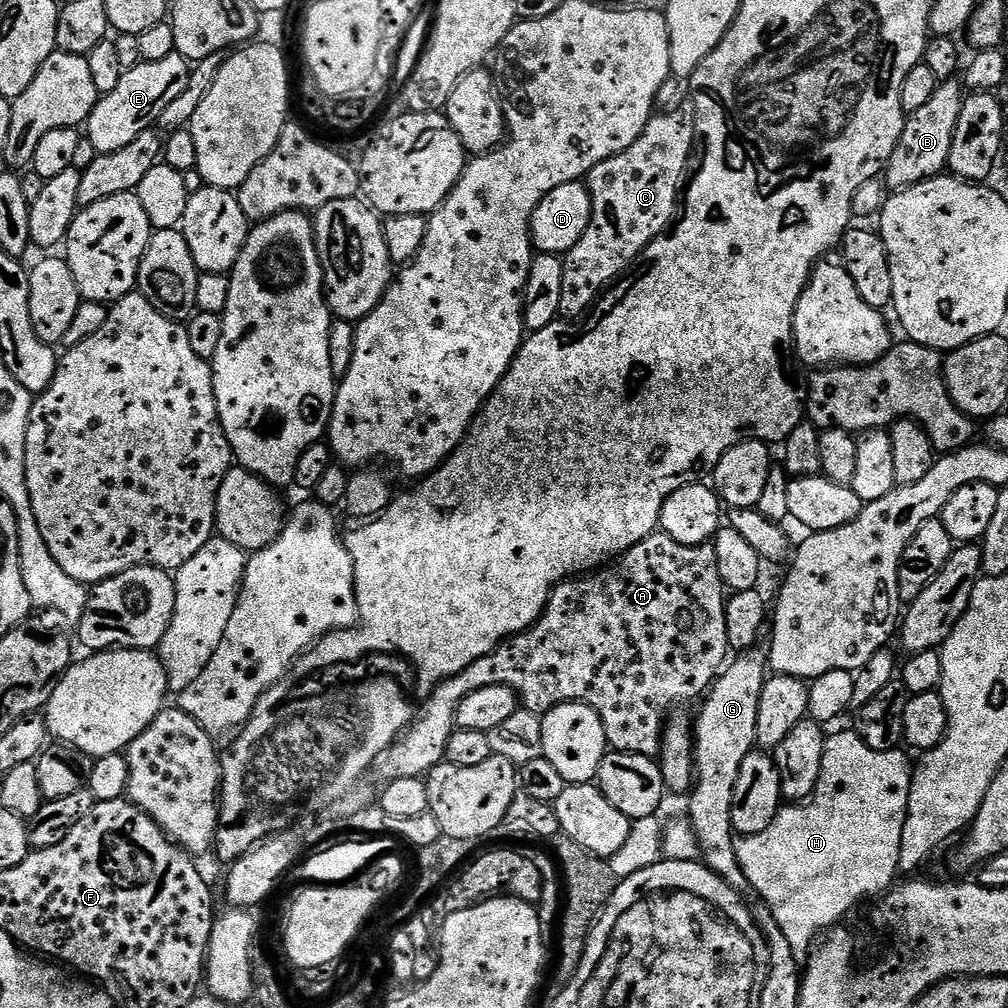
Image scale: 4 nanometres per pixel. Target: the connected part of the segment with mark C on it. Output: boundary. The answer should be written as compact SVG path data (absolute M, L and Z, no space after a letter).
M688 106L676 108L661 116L653 115L634 146L606 158L606 162L598 162L588 172L586 183L592 196L592 217L586 234L563 257L561 317L583 317L601 293L643 256L649 242L668 231L678 216L684 171L695 144L697 147L695 111Z

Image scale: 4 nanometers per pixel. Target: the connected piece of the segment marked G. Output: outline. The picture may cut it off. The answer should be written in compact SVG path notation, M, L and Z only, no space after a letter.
M757 646L739 653L740 656L731 661L720 673L715 684L712 685L703 701L704 709L694 724L694 763L696 774L694 787L690 792L689 810L692 828L697 834L700 843L703 863L718 875L724 877L724 881L730 887L737 890L744 890L749 887L748 879L738 862L736 853L737 841L734 839L732 830L732 803L734 802L734 786L738 782L738 770L742 770L742 762L757 747L756 727L758 726L758 708L762 702L762 690L764 681L770 672L770 656L763 647Z

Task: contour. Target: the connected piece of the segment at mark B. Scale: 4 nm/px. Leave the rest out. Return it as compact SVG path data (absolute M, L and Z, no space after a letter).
M959 79L946 80L937 83L934 95L920 109L907 113L898 146L894 146L894 154L890 154L888 167L882 173L883 183L889 189L909 188L947 169L950 142L954 142L954 130L958 130L958 114L962 114L965 95L966 89Z

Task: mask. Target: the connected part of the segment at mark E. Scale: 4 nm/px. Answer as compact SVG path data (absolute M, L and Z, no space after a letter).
M174 51L162 62L145 60L138 66L127 69L124 77L114 86L114 90L103 93L97 100L94 110L86 121L86 139L94 142L97 153L122 150L122 146L130 146L138 134L153 127L159 121L160 115L188 88L193 65Z

